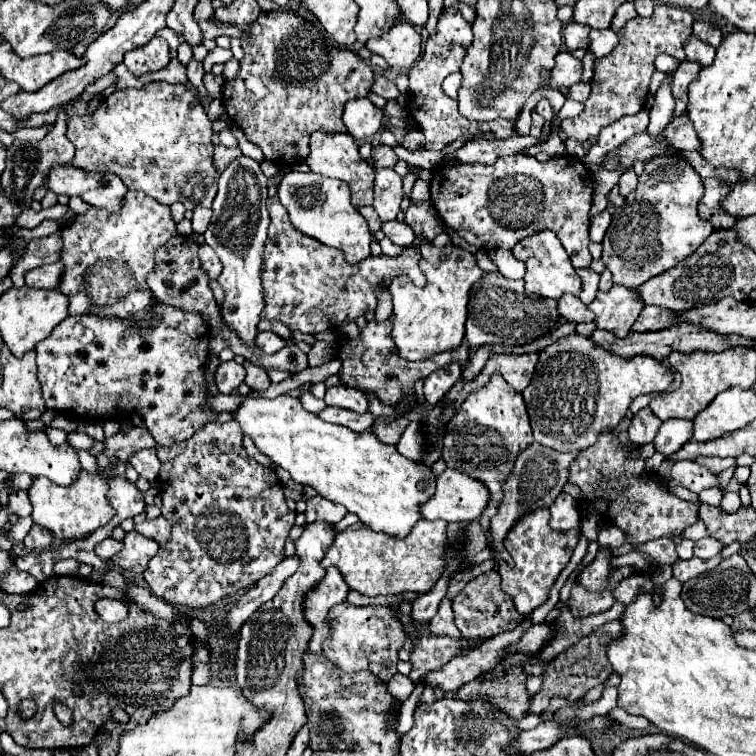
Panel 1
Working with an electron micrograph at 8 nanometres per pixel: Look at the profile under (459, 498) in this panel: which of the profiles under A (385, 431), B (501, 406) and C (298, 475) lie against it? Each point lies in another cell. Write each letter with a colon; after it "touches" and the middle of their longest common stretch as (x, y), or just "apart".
A: apart
B: touches (480, 481)
C: touches (428, 498)

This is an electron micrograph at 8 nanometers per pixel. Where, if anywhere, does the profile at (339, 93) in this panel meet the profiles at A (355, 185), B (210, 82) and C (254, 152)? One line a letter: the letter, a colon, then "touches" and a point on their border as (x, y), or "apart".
A: touches (322, 131)
B: touches (221, 89)
C: touches (249, 139)

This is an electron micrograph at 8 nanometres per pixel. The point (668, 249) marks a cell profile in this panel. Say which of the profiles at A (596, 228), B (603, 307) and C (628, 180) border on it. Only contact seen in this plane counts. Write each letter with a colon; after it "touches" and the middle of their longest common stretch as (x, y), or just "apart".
A: touches (607, 228)
B: touches (625, 285)
C: touches (635, 187)

